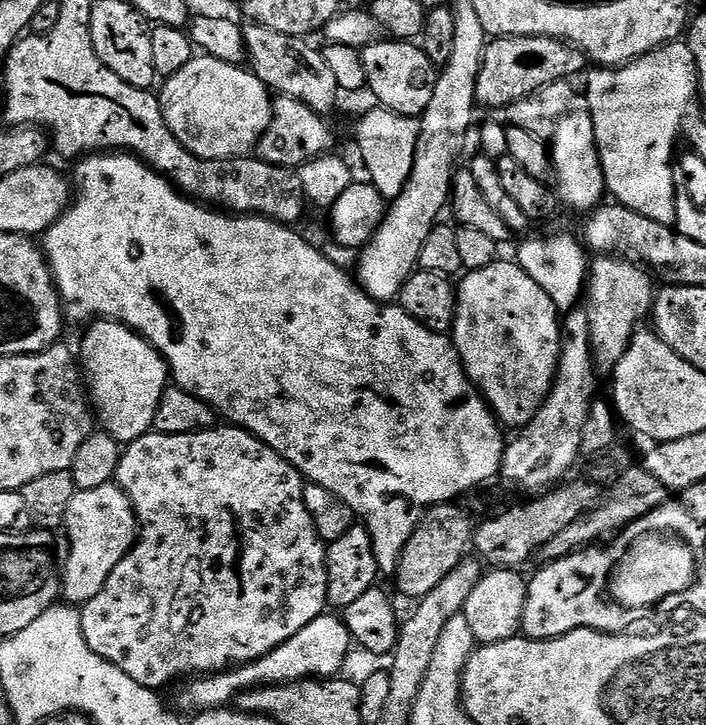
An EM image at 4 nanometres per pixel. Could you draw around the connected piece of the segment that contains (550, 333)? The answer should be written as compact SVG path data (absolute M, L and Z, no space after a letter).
M497 262L486 266L482 270L468 272L458 284L458 291L456 293L456 320L453 322L450 329L450 336L456 345L456 353L460 355L460 361L464 363L464 373L472 379L480 395L487 400L488 406L492 409L496 419L500 421L505 429L513 428L513 430L519 430L525 428L534 418L534 414L538 414L538 410L548 401L552 383L556 380L556 372L560 369L562 316L554 306L550 294L546 294L546 290L542 290L542 286L538 286L538 282L534 282L534 278L530 278L530 274L526 274L522 271L519 263L516 262L512 262L512 264Z

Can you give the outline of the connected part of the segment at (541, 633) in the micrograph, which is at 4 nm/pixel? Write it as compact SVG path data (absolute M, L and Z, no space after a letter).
M647 512L642 518L628 524L623 528L622 534L611 541L613 544L609 548L588 546L561 560L545 563L544 569L528 580L526 610L522 610L520 632L529 640L553 640L579 628L609 634L627 633L631 629L628 627L632 624L633 613L609 599L610 581L618 565L629 555L634 542L645 534L657 531L656 518L656 512Z

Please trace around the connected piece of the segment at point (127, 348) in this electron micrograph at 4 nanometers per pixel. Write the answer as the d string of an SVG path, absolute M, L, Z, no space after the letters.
M97 319L87 325L88 333L78 347L78 360L82 365L82 376L86 384L86 392L90 397L90 404L95 409L94 416L99 427L109 432L122 446L133 444L142 438L152 428L152 423L158 410L158 402L162 398L164 389L170 384L170 369L160 352L145 340L138 332L127 328L119 320Z

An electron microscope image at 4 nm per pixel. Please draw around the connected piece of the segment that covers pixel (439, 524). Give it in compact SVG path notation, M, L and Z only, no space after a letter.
M455 503L431 505L423 513L424 516L415 521L410 542L400 555L400 561L394 573L396 588L404 596L419 598L430 594L454 566L458 566L469 555L470 545L474 540L474 524Z

